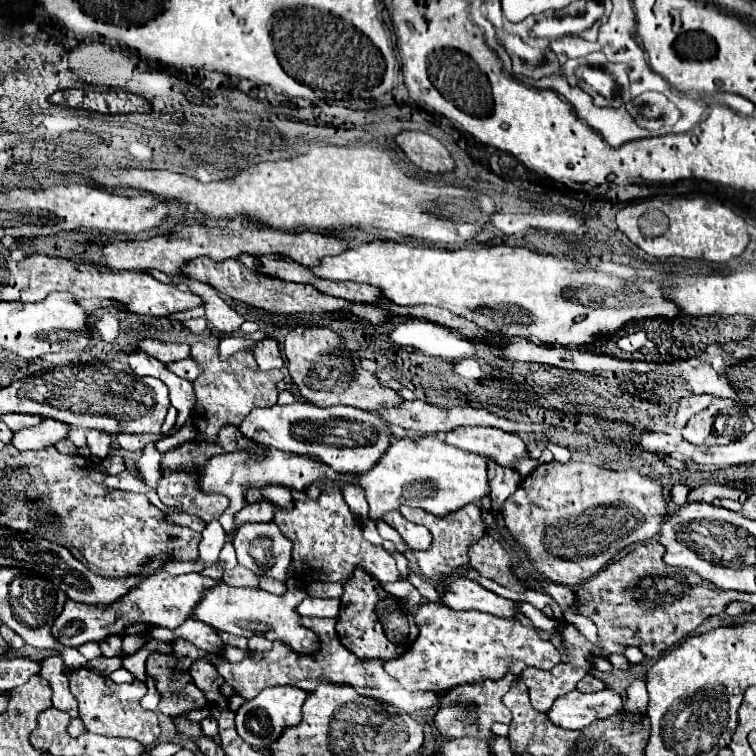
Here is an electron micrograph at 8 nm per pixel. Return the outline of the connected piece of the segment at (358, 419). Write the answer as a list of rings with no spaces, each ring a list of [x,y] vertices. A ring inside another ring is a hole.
[[[292,403],[284,407],[272,405],[264,409],[254,409],[242,421],[240,433],[256,445],[314,455],[342,473],[366,473],[392,443],[390,423],[380,419],[376,413],[348,405],[322,409],[308,403]]]

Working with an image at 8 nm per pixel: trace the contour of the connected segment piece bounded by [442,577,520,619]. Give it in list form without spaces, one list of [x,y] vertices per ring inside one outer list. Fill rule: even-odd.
[[[458,577],[450,583],[446,589],[442,603],[456,609],[456,611],[484,611],[502,619],[514,619],[518,617],[518,603],[512,599],[504,599],[488,589],[484,589],[480,583],[468,579],[468,577]]]

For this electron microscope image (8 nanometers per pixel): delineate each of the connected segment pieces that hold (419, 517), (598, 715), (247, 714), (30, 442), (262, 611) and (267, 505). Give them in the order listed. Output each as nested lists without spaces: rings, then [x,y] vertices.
[[[470,503],[468,507],[458,509],[456,513],[448,513],[444,517],[432,515],[432,513],[422,511],[422,509],[412,509],[412,507],[400,507],[400,513],[408,521],[424,525],[432,533],[432,545],[430,545],[428,551],[412,551],[416,561],[418,561],[420,571],[426,577],[432,577],[432,579],[440,579],[446,573],[454,573],[454,569],[458,569],[462,565],[468,565],[468,547],[472,543],[480,541],[480,537],[486,535],[486,527],[482,523],[482,513],[474,503]]]
[[[604,689],[598,693],[572,691],[566,697],[554,701],[548,717],[560,727],[586,727],[596,719],[604,719],[622,711],[622,707],[622,697],[612,689]]]
[[[276,685],[276,687],[268,687],[264,689],[256,699],[246,701],[238,711],[236,711],[236,731],[238,735],[250,743],[256,749],[264,749],[268,747],[286,727],[298,725],[302,719],[302,705],[306,699],[306,691],[292,687],[292,685]]]
[[[44,419],[40,425],[16,431],[12,437],[12,445],[16,449],[44,449],[48,445],[56,445],[58,441],[68,437],[68,423],[60,423],[56,419]]]
[[[288,579],[286,585],[288,585],[286,595],[272,595],[268,591],[262,591],[262,589],[230,587],[226,583],[220,583],[218,587],[208,589],[204,593],[204,599],[198,603],[192,617],[212,625],[218,631],[228,631],[228,633],[242,635],[242,637],[262,635],[270,641],[278,639],[290,651],[306,655],[308,651],[316,651],[316,647],[318,647],[318,635],[312,629],[302,625],[302,617],[296,611],[300,601],[306,599],[306,591],[298,579]]]
[[[262,499],[260,503],[246,505],[242,511],[238,511],[238,513],[234,515],[234,525],[236,525],[236,529],[238,529],[238,527],[242,527],[244,523],[268,523],[268,521],[272,521],[274,513],[276,513],[276,507],[274,507],[270,501]]]

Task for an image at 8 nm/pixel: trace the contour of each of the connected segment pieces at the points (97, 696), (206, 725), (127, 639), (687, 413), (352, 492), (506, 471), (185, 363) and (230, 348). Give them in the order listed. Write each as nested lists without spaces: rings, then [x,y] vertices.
[[[72,669],[68,671],[68,681],[70,681],[70,691],[78,701],[80,719],[86,731],[94,731],[106,737],[136,739],[144,747],[150,747],[158,739],[160,725],[158,725],[156,713],[140,707],[140,699],[146,693],[146,683],[134,681],[134,683],[118,685],[110,677],[98,675],[92,669]]]
[[[206,717],[200,721],[200,727],[202,727],[202,733],[204,737],[210,737],[210,739],[216,739],[218,737],[218,723],[214,717]]]
[[[134,633],[134,635],[124,635],[124,653],[134,653],[138,649],[144,647],[144,641],[140,639],[140,633]]]
[[[710,394],[682,398],[679,401],[678,410],[675,416],[675,427],[677,429],[683,429],[693,415],[708,407],[713,400],[714,397]]]
[[[348,485],[348,487],[342,487],[342,495],[344,495],[352,515],[356,515],[356,519],[360,519],[360,521],[366,521],[370,507],[364,497],[364,491],[358,485]]]
[[[488,459],[488,483],[490,483],[490,501],[492,509],[500,511],[502,503],[516,491],[522,475],[512,467],[502,467],[496,461]]]
[[[190,357],[188,359],[182,359],[182,361],[174,361],[174,363],[168,363],[166,365],[172,373],[176,373],[178,377],[182,379],[188,379],[188,381],[194,381],[200,373],[200,367],[196,365],[196,361],[192,361]]]
[[[224,335],[218,343],[218,353],[220,353],[220,359],[230,359],[236,351],[246,351],[252,345],[254,341],[248,341],[240,335]]]

